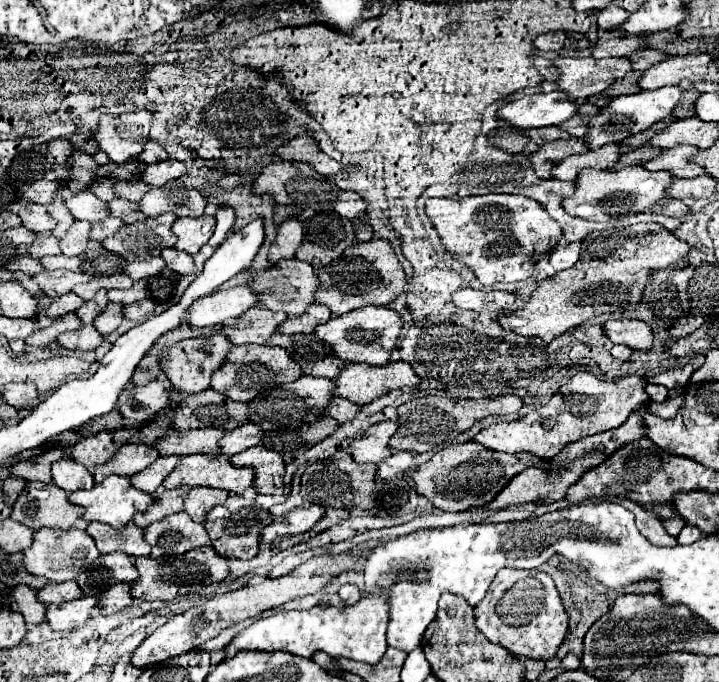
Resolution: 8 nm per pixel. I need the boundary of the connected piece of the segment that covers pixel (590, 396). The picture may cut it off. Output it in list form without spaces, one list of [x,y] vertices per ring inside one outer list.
[[[577,372],[547,404],[543,404],[535,412],[513,422],[491,424],[483,428],[473,440],[497,452],[529,452],[543,460],[551,460],[571,442],[621,426],[629,418],[633,408],[647,400],[649,396],[645,394],[645,380],[641,376],[599,380],[589,372]]]

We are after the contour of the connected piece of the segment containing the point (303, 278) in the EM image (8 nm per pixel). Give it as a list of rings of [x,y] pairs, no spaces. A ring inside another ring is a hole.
[[[297,258],[279,260],[269,270],[263,270],[263,272],[253,274],[247,284],[251,288],[255,288],[255,292],[261,296],[259,306],[265,306],[269,310],[281,310],[281,312],[285,312],[289,316],[299,316],[309,304],[313,304],[313,296],[315,296],[317,286],[319,286],[317,276],[315,276],[311,264],[301,262]]]

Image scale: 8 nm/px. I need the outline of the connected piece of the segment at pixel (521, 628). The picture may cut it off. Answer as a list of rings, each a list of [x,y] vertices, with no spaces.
[[[509,570],[497,572],[485,600],[475,606],[475,626],[495,644],[501,644],[511,654],[551,660],[557,656],[569,630],[569,614],[559,598],[551,576],[537,570]]]

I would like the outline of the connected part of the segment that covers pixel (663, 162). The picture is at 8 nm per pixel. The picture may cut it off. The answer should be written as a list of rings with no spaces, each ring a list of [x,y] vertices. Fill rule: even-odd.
[[[677,146],[677,148],[669,148],[663,150],[657,158],[649,160],[643,164],[643,168],[647,170],[665,170],[669,174],[673,174],[675,178],[695,178],[703,174],[703,168],[689,162],[691,154],[695,154],[697,148],[695,146]]]

